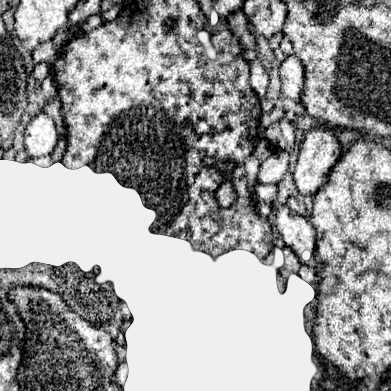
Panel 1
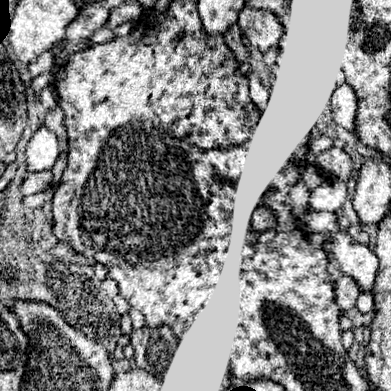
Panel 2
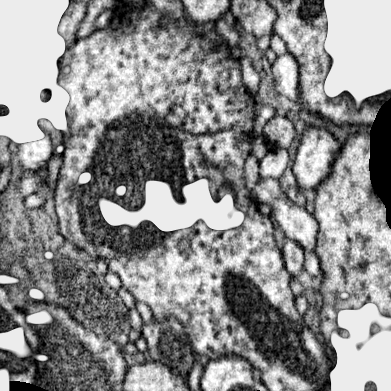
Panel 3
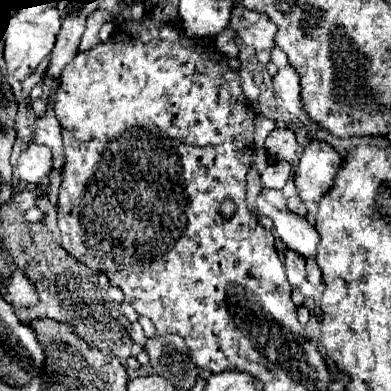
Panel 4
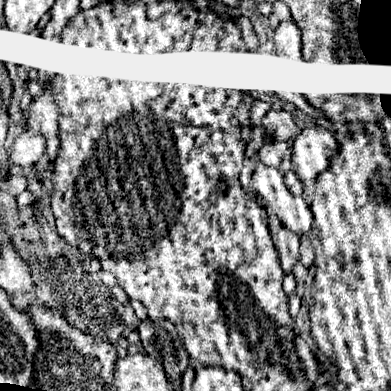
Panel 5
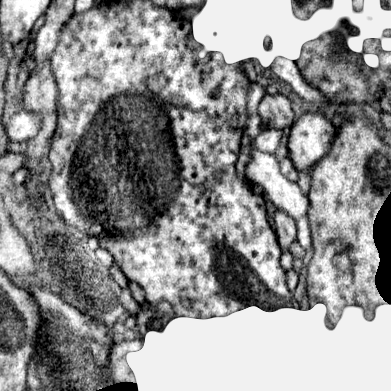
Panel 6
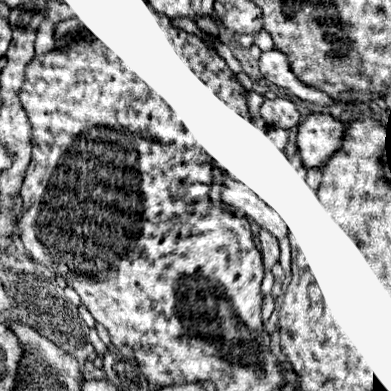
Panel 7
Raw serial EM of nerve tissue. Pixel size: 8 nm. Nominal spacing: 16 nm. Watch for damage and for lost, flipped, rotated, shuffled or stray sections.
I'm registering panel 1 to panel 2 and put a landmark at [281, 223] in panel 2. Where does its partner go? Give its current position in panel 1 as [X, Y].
[240, 198]

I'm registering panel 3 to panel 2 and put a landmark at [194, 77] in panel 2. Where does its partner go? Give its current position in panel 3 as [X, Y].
[182, 65]

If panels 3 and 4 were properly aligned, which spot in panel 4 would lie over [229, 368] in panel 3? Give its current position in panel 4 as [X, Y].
[232, 380]

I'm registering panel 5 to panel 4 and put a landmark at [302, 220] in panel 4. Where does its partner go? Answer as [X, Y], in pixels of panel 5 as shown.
[297, 199]

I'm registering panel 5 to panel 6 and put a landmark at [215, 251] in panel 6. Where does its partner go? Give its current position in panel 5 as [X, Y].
[217, 276]

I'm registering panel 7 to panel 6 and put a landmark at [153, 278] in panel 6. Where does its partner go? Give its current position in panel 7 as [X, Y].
[116, 321]

